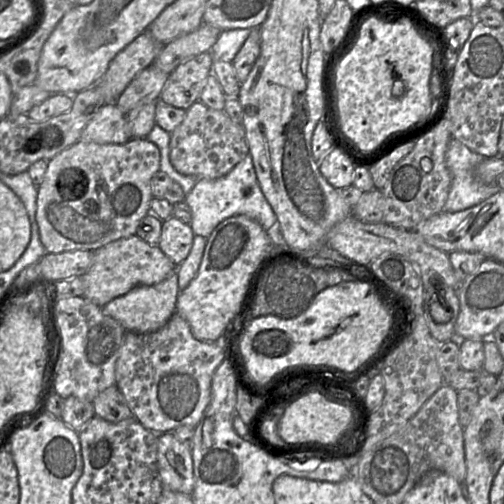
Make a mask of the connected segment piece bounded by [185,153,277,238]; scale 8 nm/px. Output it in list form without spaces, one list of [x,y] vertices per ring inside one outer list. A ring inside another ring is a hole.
[[[249,153],[225,176],[199,179],[186,195],[185,201],[192,210],[191,227],[194,234],[205,238],[210,236],[219,223],[234,215],[249,216],[259,222],[265,230],[277,222],[276,214],[261,190],[253,159]]]

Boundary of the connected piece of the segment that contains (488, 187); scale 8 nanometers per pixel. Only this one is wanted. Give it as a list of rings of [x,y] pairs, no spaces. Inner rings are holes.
[[[452,138],[446,150],[446,164],[452,183],[444,212],[458,212],[488,199],[500,189],[497,183],[485,184],[476,176],[477,165],[485,158]]]

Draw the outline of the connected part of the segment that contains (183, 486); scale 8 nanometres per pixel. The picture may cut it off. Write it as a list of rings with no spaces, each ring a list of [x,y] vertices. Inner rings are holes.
[[[172,432],[158,434],[158,475],[164,488],[173,491],[192,494],[195,479],[193,473],[193,459],[190,446],[185,445]]]

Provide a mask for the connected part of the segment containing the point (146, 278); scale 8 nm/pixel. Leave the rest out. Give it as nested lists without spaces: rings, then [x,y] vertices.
[[[136,234],[110,242],[93,251],[92,263],[83,277],[87,300],[104,306],[111,300],[125,295],[139,285],[155,285],[169,277],[177,265],[160,249],[150,245]]]

